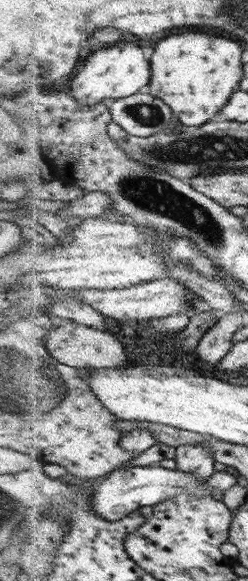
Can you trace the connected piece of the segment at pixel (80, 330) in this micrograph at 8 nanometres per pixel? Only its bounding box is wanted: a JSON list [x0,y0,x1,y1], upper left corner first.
[47,322,129,370]

